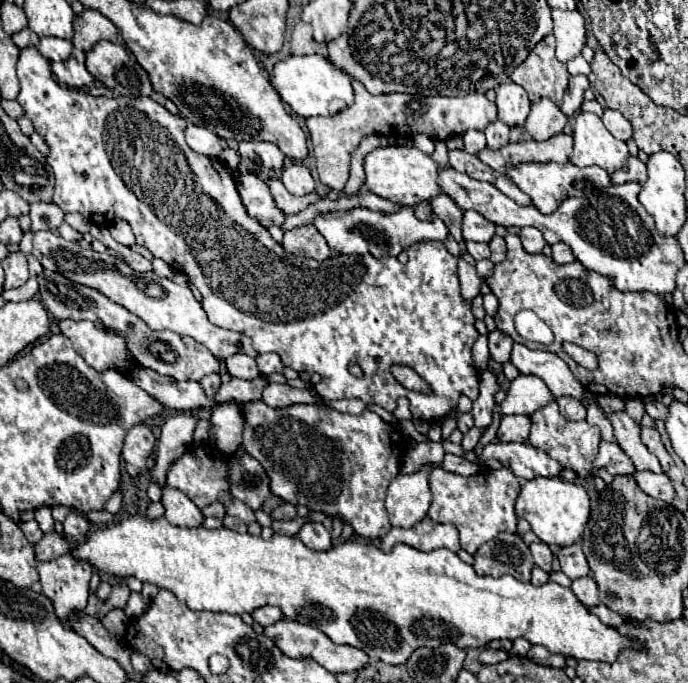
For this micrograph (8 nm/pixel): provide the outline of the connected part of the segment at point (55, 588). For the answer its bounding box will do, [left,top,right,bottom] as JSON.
[37,554,91,620]

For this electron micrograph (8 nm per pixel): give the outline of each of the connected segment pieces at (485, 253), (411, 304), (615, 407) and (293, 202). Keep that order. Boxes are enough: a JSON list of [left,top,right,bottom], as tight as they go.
[[465,242,489,260],[17,44,479,422],[599,394,625,414],[269,178,319,214]]

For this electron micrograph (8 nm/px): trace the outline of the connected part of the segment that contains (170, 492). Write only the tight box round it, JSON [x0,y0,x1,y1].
[163,488,203,528]

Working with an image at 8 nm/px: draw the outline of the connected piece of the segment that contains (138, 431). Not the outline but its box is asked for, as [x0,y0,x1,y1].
[123,424,155,476]

